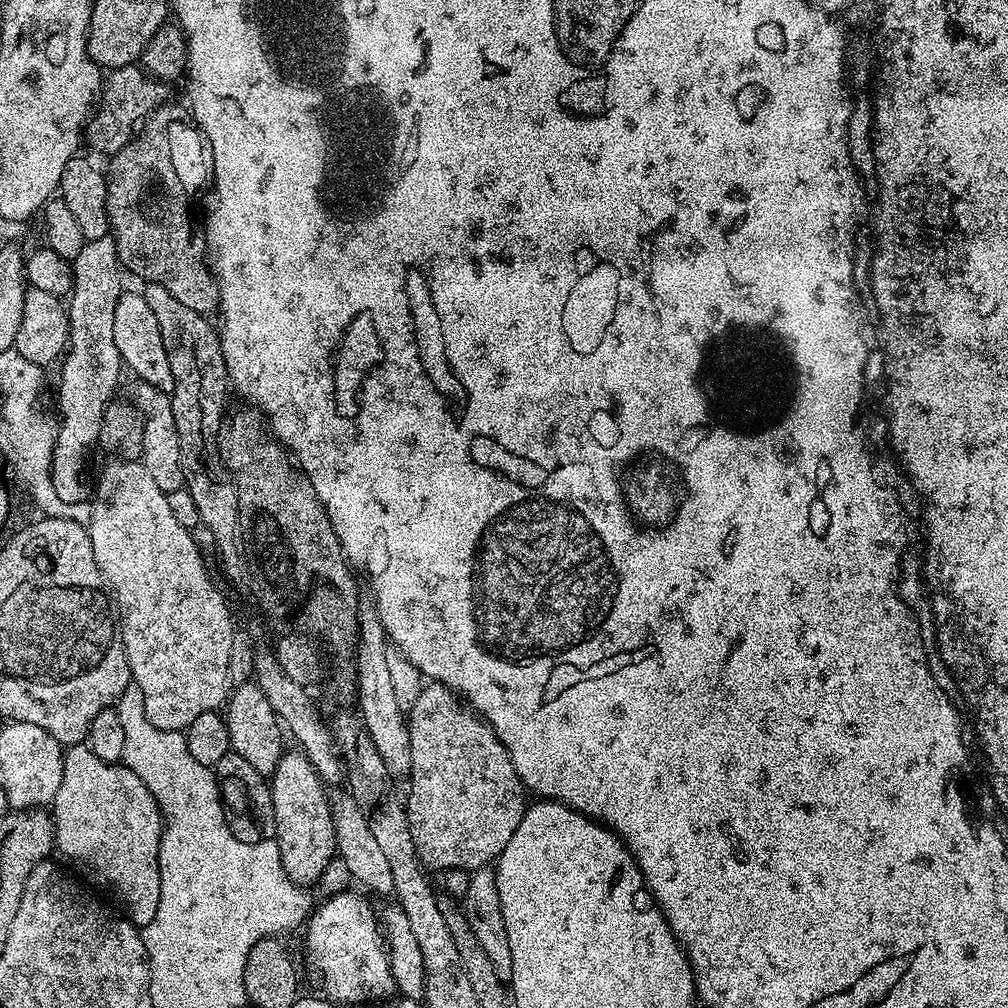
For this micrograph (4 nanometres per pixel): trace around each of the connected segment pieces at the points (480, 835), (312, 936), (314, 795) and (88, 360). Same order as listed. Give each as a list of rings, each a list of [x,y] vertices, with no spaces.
[[[425,683],[422,694],[418,694],[418,702],[407,709],[406,716],[412,763],[412,771],[406,780],[406,807],[410,834],[421,861],[435,870],[475,870],[491,865],[502,850],[506,850],[506,842],[510,842],[514,830],[518,830],[526,807],[526,789],[514,770],[506,746],[494,734],[488,721],[445,684]]]
[[[352,890],[340,892],[336,895],[329,895],[324,901],[325,904],[315,909],[312,915],[308,917],[306,921],[306,927],[304,932],[304,944],[308,947],[308,960],[314,967],[320,971],[320,984],[324,987],[323,995],[327,999],[336,1001],[337,1005],[344,1006],[344,1004],[364,1004],[367,1000],[381,1000],[381,1002],[387,1001],[389,997],[396,992],[396,983],[394,982],[394,974],[390,972],[390,962],[388,961],[388,950],[384,942],[384,938],[381,929],[378,927],[378,916],[372,908],[363,900],[360,896],[355,896]]]
[[[284,750],[270,777],[270,787],[276,819],[274,839],[280,851],[282,866],[294,883],[301,886],[315,885],[326,866],[338,856],[332,805],[326,786],[305,752]]]
[[[110,234],[85,241],[82,250],[71,261],[71,265],[72,290],[66,306],[69,346],[60,364],[60,367],[62,366],[58,382],[60,416],[58,415],[54,458],[51,460],[51,481],[54,482],[54,490],[62,502],[83,504],[91,499],[94,490],[92,478],[87,474],[90,454],[100,439],[102,418],[114,398],[113,392],[118,386],[120,372],[123,373],[124,370],[123,360],[114,343],[114,309],[123,295],[124,286],[121,286],[122,265],[117,258],[117,244]]]

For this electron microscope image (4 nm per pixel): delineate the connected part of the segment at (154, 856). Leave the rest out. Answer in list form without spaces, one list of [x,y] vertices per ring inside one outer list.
[[[87,743],[71,745],[64,754],[62,786],[51,802],[52,828],[56,831],[57,853],[61,852],[90,883],[93,889],[101,888],[124,907],[123,915],[137,926],[148,924],[158,914],[160,897],[160,871],[158,850],[164,822],[154,794],[146,790],[142,778],[125,768],[123,763],[107,764],[94,754]]]

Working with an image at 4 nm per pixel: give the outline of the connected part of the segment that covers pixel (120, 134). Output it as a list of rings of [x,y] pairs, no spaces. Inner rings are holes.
[[[139,63],[111,69],[103,81],[98,103],[82,133],[86,144],[96,152],[107,154],[114,154],[126,146],[136,135],[138,126],[148,119],[148,115],[169,99],[168,88],[165,81],[148,75]]]

